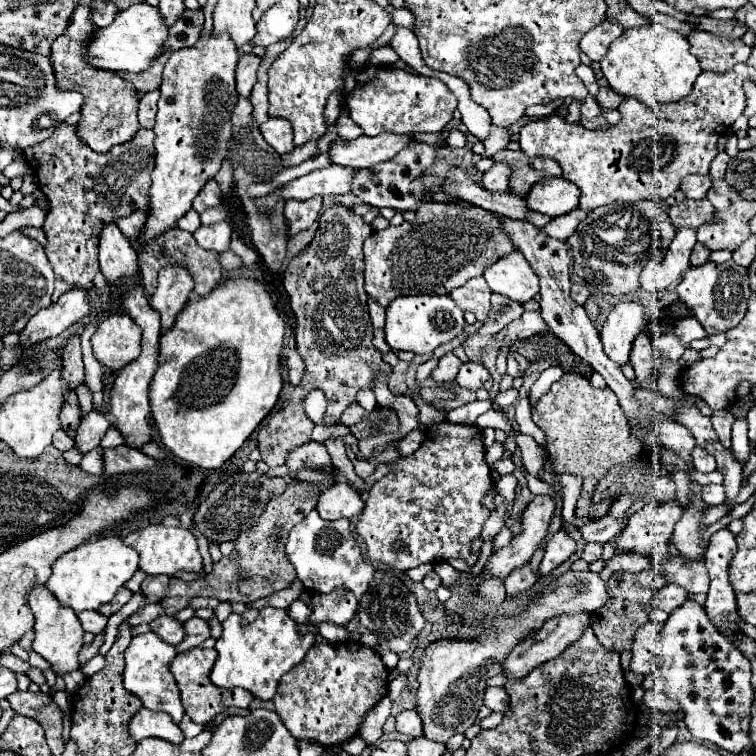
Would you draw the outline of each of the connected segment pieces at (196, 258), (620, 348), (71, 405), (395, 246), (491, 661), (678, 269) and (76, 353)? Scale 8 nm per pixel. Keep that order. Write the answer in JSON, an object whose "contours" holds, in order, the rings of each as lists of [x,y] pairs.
{"contours":[[[[174,227],[174,229],[168,229],[164,235],[160,235],[160,239],[152,239],[152,243],[142,245],[142,249],[138,251],[142,283],[148,295],[154,294],[157,288],[158,273],[166,265],[166,261],[169,261],[169,264],[175,263],[190,269],[195,281],[193,292],[200,295],[200,297],[208,295],[222,281],[222,265],[218,261],[218,253],[200,249],[200,245],[196,245],[196,239],[194,239],[192,233]]],[[[640,301],[618,303],[610,311],[606,323],[600,329],[600,339],[606,355],[614,363],[624,365],[630,359],[632,343],[646,329],[646,325],[648,325],[648,317],[644,303]]],[[[70,393],[68,399],[66,399],[66,405],[60,413],[60,421],[62,421],[62,429],[68,431],[68,429],[76,429],[80,425],[80,419],[82,419],[82,413],[80,413],[80,403],[78,403],[78,397],[76,393]]],[[[426,199],[420,203],[414,221],[374,231],[364,241],[364,289],[384,307],[400,295],[448,295],[512,251],[516,251],[516,245],[504,233],[498,213],[472,203],[440,205],[438,201]]],[[[568,571],[560,575],[548,589],[544,589],[536,603],[528,605],[528,609],[522,611],[522,615],[512,619],[488,619],[484,617],[482,625],[488,627],[476,641],[436,641],[426,647],[426,653],[420,661],[418,669],[418,713],[424,721],[424,735],[432,741],[446,743],[452,735],[464,733],[476,719],[478,709],[482,705],[486,681],[502,671],[502,661],[506,655],[520,643],[526,635],[540,629],[544,621],[550,617],[562,615],[562,613],[578,613],[578,611],[590,611],[604,607],[610,599],[608,581],[602,579],[598,573],[592,571]]],[[[678,229],[664,259],[654,267],[650,267],[650,263],[644,267],[640,275],[640,287],[654,295],[676,283],[690,267],[690,253],[694,245],[696,229]]],[[[72,335],[64,341],[62,359],[64,359],[64,379],[70,383],[72,389],[76,389],[84,381],[84,363],[82,363],[78,337]]]]}

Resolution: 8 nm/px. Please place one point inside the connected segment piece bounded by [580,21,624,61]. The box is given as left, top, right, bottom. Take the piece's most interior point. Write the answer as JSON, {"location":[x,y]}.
{"location":[595,43]}

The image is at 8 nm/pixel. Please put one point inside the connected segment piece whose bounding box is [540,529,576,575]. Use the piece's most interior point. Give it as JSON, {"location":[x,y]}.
{"location":[560,546]}

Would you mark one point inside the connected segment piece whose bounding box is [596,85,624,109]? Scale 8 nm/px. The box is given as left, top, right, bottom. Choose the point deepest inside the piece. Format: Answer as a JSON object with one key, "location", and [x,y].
{"location":[606,98]}

